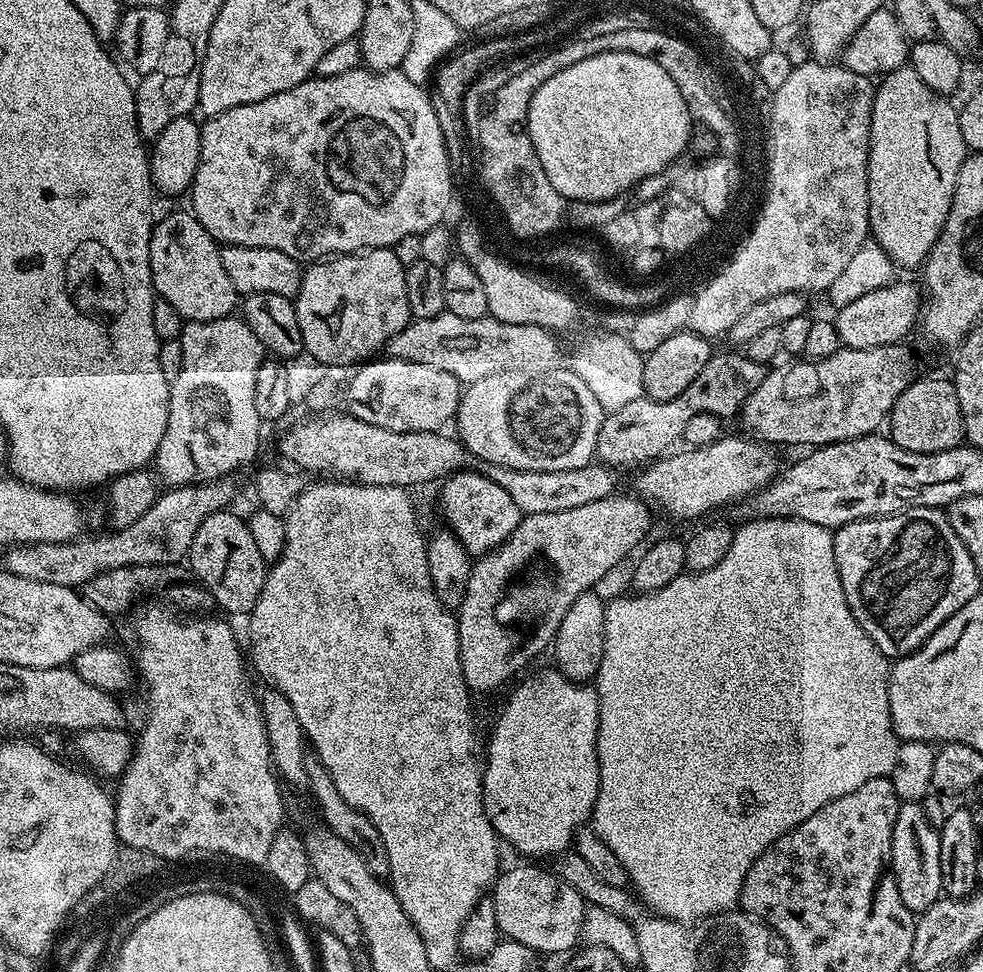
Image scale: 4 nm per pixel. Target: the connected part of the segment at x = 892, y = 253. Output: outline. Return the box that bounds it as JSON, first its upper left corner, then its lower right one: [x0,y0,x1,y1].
[868,66,966,269]

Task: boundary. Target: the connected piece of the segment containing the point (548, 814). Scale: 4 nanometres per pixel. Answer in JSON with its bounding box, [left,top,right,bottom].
[482,666,600,858]

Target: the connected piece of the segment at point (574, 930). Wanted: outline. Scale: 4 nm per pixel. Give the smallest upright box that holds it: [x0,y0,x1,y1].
[490,862,586,953]

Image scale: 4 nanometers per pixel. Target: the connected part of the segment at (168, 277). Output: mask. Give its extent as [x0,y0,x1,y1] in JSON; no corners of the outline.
[150,211,238,320]

